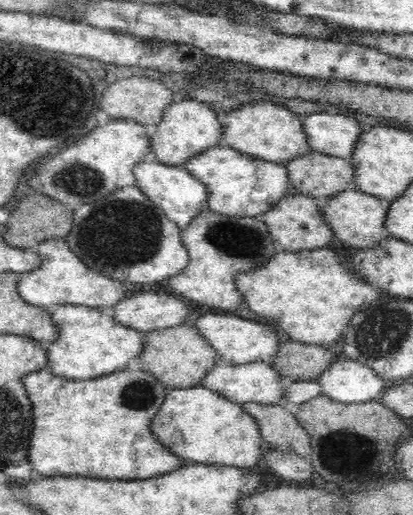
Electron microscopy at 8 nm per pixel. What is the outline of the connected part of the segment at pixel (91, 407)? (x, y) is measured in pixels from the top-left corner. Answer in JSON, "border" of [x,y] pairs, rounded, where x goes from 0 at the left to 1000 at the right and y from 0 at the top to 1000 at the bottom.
{"border":[[[315,711],[293,720],[274,720],[259,728],[230,732],[230,736],[162,736],[128,728],[119,717],[104,713],[99,718],[70,720],[65,728],[56,728],[51,742],[56,742],[65,767],[75,775],[75,786],[80,786],[80,794],[75,794],[80,798],[80,841],[70,852],[70,899],[85,918],[99,918],[99,922],[225,922],[240,930],[361,930],[370,924],[395,922],[400,915],[419,915],[421,909],[448,901],[441,891],[409,883],[409,874],[392,866],[370,849],[370,839],[361,835],[363,816],[370,814],[370,806],[385,798],[385,790],[400,779],[404,755],[385,738],[344,717]]]}

